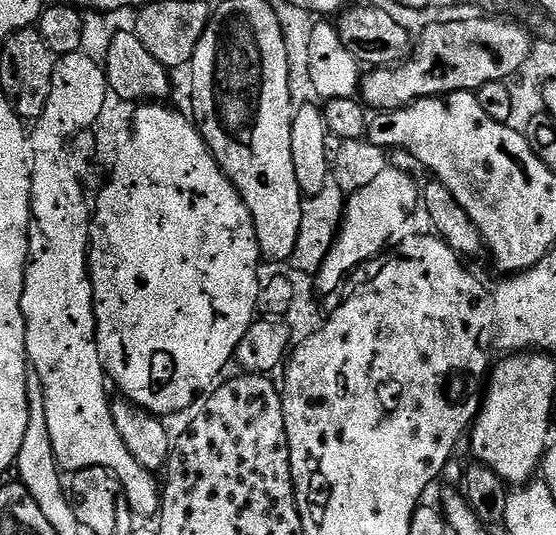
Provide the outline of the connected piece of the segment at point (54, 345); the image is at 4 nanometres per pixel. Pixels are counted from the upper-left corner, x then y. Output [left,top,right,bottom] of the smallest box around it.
[21,51,163,519]

